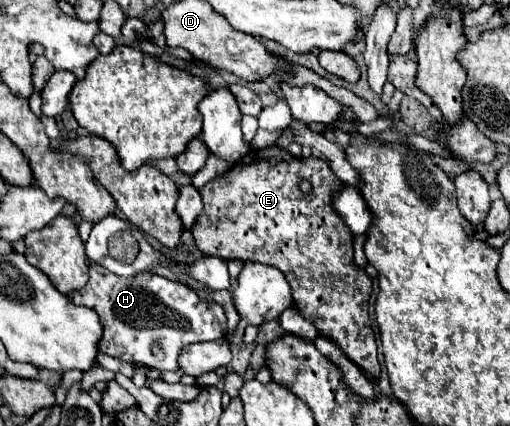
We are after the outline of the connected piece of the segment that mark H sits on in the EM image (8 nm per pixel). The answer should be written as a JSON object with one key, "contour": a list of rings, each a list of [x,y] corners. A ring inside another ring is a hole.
{"contour":[[[92,261],[88,263],[88,271],[88,283],[82,289],[76,289],[70,297],[72,303],[90,307],[98,313],[104,329],[100,339],[100,351],[110,357],[126,363],[146,365],[152,369],[174,371],[178,367],[176,357],[184,345],[198,341],[216,341],[226,335],[226,315],[222,305],[200,299],[190,287],[184,287],[182,283],[164,279],[150,271],[124,279],[112,275],[106,267],[100,267],[100,263]],[[152,341],[160,343],[166,355],[162,361],[156,361],[152,357]]]}

